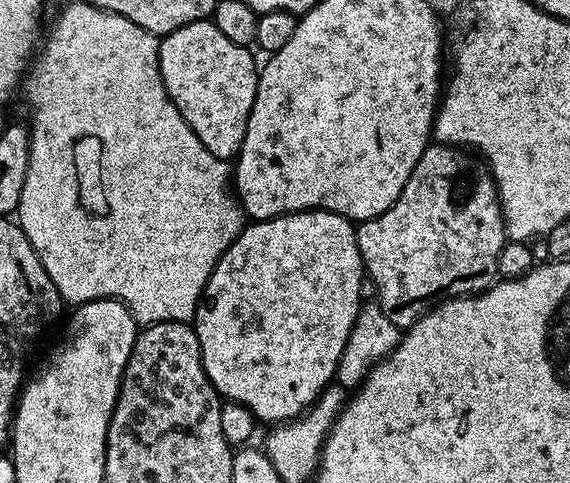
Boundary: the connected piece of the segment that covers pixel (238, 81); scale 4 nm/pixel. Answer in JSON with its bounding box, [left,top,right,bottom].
[158,19,260,161]

